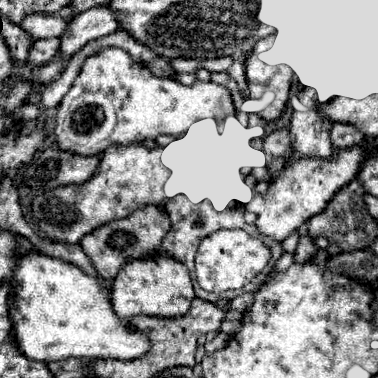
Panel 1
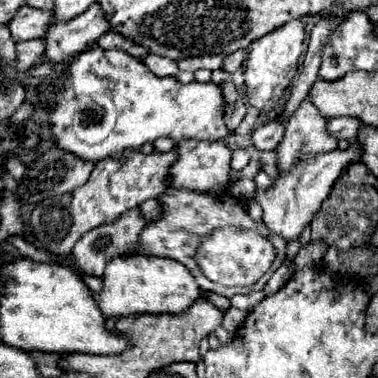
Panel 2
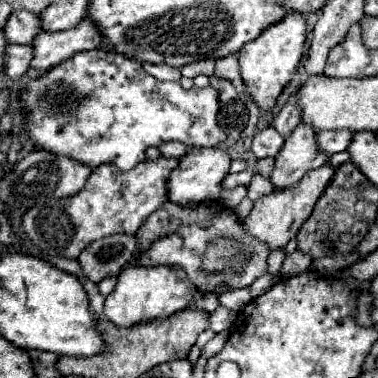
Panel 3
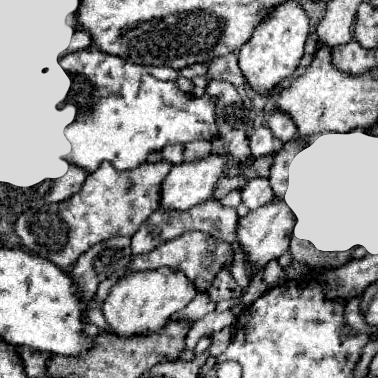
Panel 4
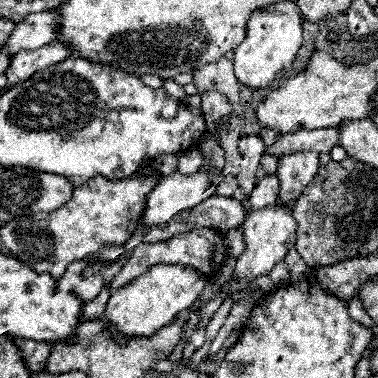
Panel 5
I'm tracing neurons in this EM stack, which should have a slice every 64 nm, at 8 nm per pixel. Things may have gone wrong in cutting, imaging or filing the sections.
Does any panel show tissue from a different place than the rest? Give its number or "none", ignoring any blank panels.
none

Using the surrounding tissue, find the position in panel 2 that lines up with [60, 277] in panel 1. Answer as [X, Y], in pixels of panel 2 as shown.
[55, 279]

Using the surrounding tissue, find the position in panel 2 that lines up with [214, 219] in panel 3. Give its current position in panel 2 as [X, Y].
[218, 219]

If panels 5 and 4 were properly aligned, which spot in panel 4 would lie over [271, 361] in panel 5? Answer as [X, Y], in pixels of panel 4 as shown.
[263, 368]

